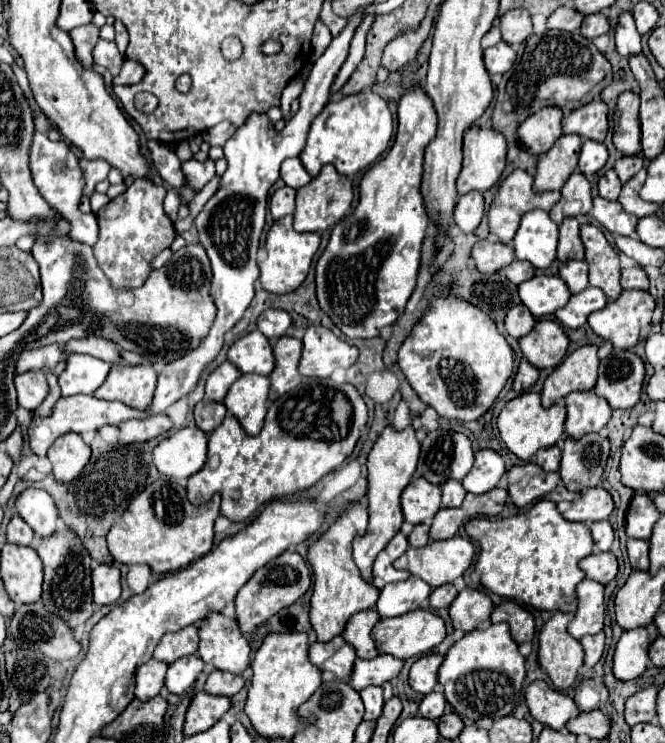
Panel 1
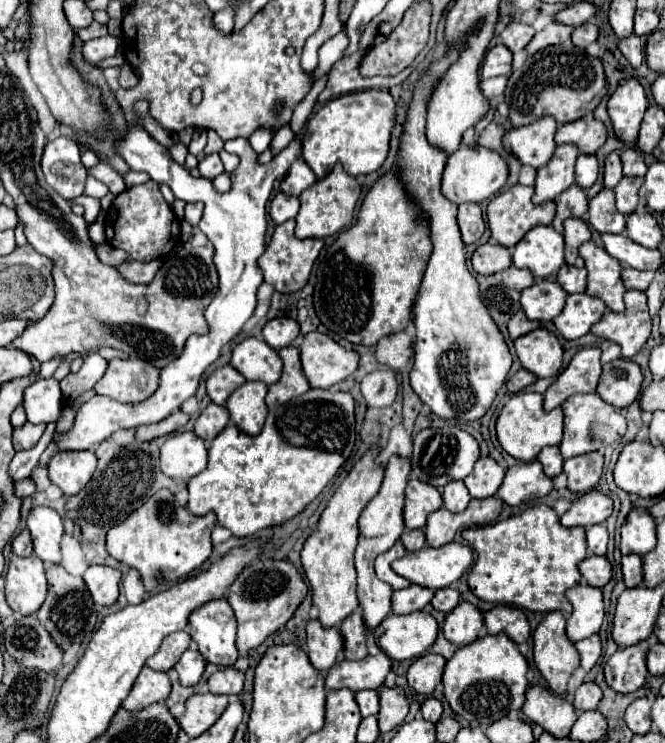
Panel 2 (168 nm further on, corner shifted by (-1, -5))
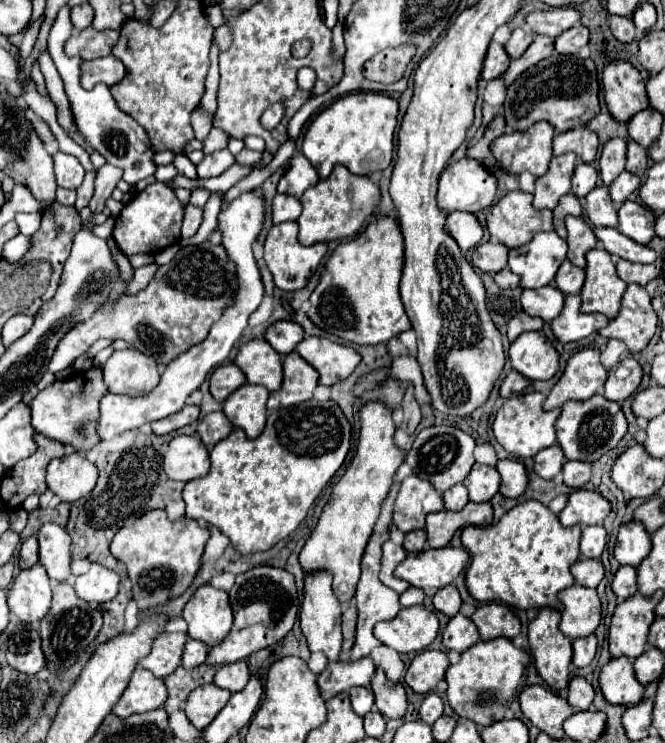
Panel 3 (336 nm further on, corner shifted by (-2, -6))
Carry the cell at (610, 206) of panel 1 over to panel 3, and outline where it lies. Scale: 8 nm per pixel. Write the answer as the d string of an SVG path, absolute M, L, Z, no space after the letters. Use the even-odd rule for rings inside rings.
M607 186L593 188L593 192L587 196L587 216L593 226L617 226L617 208L609 196Z

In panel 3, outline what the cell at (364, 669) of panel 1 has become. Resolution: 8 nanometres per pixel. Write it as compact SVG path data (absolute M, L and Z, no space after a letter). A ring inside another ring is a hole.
M363 658L355 662L331 662L319 676L317 686L323 700L331 700L339 692L347 692L351 686L369 686L369 680L375 672L373 660Z

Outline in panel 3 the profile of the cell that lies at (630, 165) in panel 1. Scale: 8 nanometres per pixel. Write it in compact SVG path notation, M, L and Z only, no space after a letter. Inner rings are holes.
M627 140L627 172L643 178L649 166L649 154L645 148L641 148L639 144L635 144L635 140Z

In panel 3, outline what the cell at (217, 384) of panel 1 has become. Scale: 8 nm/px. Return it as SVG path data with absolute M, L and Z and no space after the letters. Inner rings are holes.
M221 364L211 374L209 382L211 382L211 394L213 394L213 398L219 400L219 402L223 402L231 392L235 392L247 380L245 380L245 374L239 370L239 366L235 366L235 364Z

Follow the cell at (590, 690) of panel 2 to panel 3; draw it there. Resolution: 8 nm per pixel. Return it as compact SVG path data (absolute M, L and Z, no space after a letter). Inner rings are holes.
M573 676L569 682L569 692L567 692L567 702L575 710L587 710L593 702L593 686L583 678L583 676Z

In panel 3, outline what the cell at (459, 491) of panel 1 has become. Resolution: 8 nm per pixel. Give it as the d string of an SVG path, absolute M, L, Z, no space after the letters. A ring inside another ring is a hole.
M455 484L453 488L443 492L443 502L447 510L461 510L469 498L467 498L467 488L463 484Z

